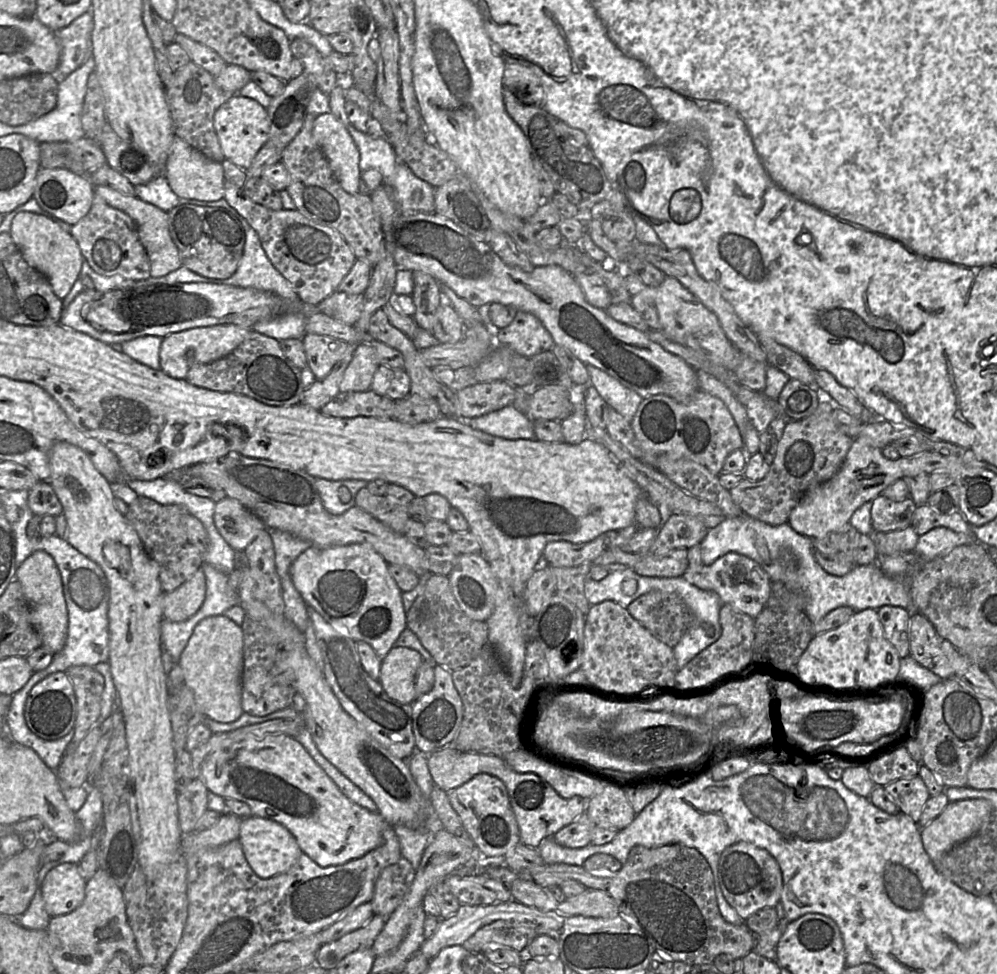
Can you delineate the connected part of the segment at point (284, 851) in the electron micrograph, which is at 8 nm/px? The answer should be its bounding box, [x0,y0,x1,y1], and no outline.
[238,817,302,879]

